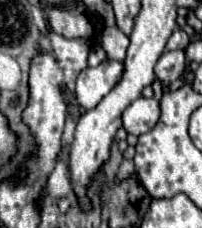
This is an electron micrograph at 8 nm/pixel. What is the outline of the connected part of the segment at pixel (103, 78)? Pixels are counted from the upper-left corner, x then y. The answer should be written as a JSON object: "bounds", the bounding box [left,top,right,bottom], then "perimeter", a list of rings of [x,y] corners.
{"bounds":[76,61,122,109],"perimeter":[[[102,61],[98,67],[86,67],[76,79],[76,101],[84,109],[96,107],[102,97],[118,83],[122,75],[120,61]]]}

